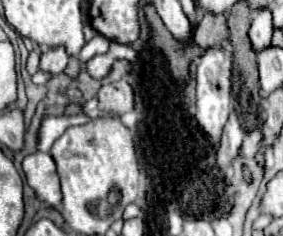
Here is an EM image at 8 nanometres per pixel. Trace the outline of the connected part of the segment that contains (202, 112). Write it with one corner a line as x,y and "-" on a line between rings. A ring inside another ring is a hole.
218,49
204,51
198,57
198,67
196,67
196,121
200,129
212,139
220,139
222,129
228,121
232,109
230,91
232,91
232,71
230,71
228,55

